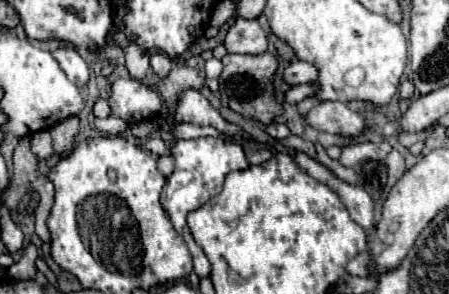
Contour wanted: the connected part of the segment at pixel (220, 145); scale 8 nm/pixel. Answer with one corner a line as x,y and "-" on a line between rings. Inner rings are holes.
194,138
194,140
178,140
172,148
172,158
174,158
174,172
168,176
164,188
162,188
162,196
160,202
164,206
164,210
168,212
174,230
184,238
192,260
194,260
194,272
200,278
210,278
210,262
206,258
206,254
202,252
202,248
194,242
190,228
186,224
186,216
192,210
198,210
202,204
206,204
210,198
218,196
222,186
224,186
224,178
234,172
234,170
246,170
250,168
250,162
246,158
246,150
244,146
232,142
232,140
224,140
224,138

